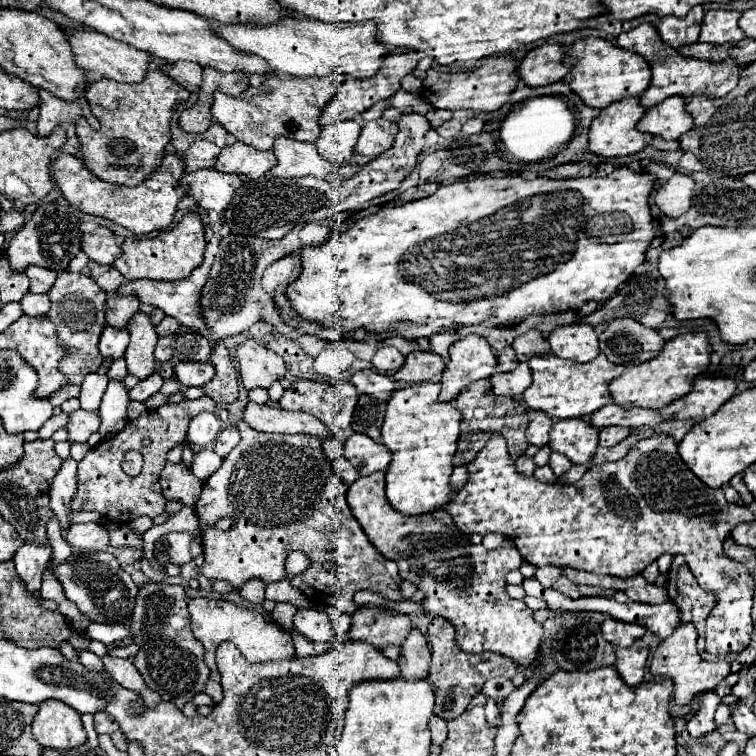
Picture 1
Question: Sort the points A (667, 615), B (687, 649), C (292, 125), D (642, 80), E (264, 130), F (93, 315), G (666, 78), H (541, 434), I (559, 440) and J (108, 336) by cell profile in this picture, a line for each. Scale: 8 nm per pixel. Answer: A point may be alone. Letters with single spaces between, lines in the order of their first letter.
A
B
C E
D
F
G
H
I
J

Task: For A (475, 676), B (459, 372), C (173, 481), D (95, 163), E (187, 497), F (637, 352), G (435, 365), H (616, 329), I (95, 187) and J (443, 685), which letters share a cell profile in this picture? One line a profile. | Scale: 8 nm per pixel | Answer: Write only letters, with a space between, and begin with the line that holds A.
A J
B
C E
D
F H
G
I

